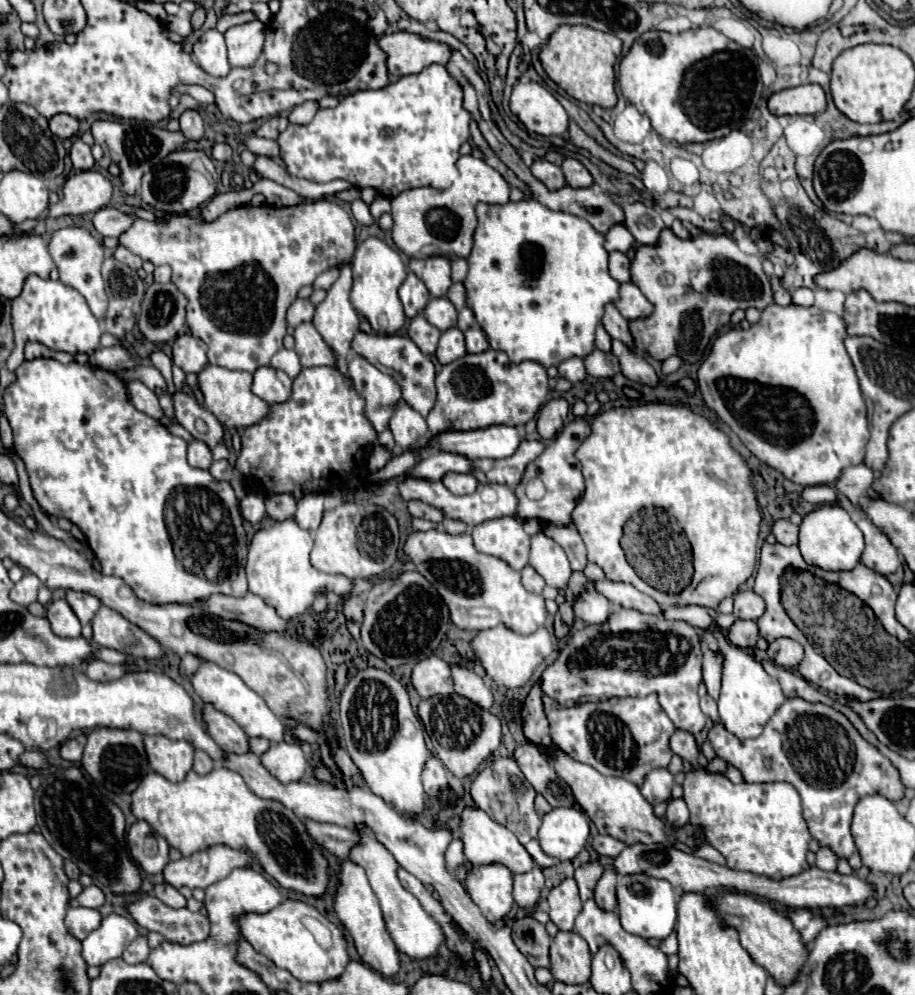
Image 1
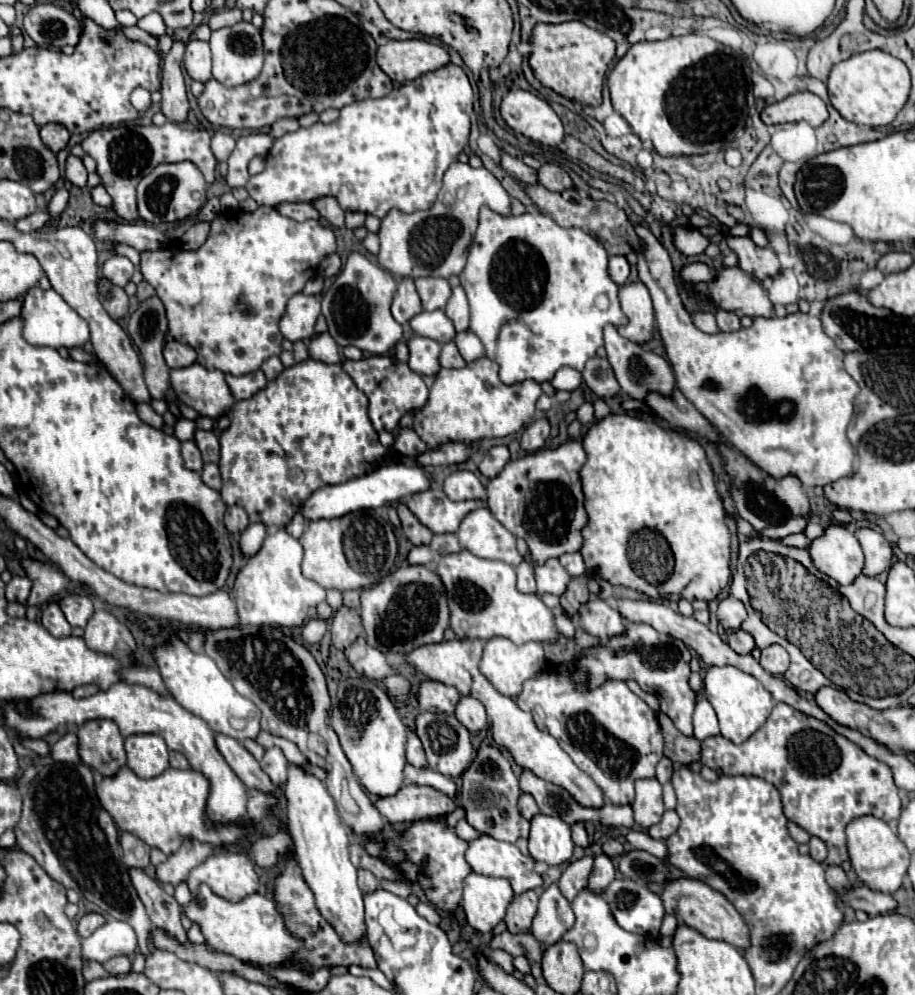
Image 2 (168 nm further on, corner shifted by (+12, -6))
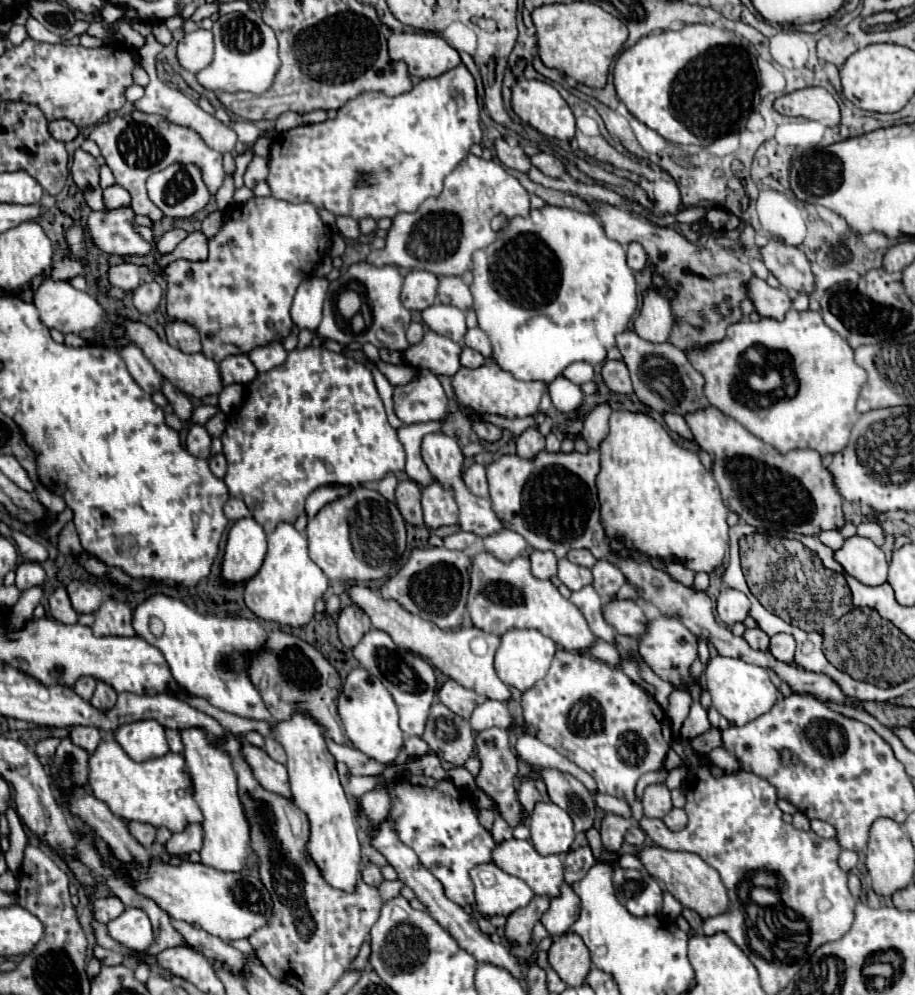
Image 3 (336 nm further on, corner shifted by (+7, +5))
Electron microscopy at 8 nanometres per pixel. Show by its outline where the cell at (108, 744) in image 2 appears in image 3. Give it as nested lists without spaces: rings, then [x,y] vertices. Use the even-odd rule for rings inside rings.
[[[97,682],[95,694],[91,698],[91,706],[97,706],[97,710],[111,710],[117,702],[117,692],[105,684],[105,682]]]

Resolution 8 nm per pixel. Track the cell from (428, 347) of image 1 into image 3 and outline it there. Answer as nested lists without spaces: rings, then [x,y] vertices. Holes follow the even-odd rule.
[[[427,330],[419,344],[413,344],[405,350],[409,364],[419,368],[429,368],[433,374],[453,376],[459,370],[459,352],[461,346],[451,338],[445,338],[433,330]]]

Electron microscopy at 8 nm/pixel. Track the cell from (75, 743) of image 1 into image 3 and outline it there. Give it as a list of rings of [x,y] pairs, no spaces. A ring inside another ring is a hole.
[[[73,726],[69,732],[69,738],[75,746],[81,746],[89,754],[93,754],[101,744],[101,732],[91,726]]]

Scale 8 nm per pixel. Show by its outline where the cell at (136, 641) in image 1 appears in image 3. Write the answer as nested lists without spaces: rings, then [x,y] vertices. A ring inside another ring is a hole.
[[[105,600],[101,608],[93,614],[93,634],[97,636],[135,636],[133,630],[133,612],[127,604],[117,600]]]

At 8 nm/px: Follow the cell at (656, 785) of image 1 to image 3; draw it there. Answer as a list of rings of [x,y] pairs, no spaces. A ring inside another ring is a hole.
[[[665,782],[649,784],[643,792],[641,802],[643,802],[643,810],[647,818],[663,818],[673,808],[671,794]]]

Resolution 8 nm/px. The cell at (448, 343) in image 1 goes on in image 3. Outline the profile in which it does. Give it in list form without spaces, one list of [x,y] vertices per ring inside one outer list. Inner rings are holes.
[[[463,346],[461,348],[461,364],[463,366],[467,366],[467,368],[477,368],[477,366],[481,366],[483,364],[483,356],[481,354],[477,354],[475,350],[469,350],[467,346]]]

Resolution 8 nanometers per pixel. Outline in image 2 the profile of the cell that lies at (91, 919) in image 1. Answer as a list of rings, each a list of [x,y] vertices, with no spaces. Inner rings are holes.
[[[86,913],[80,923],[78,923],[78,935],[80,937],[88,937],[92,935],[98,927],[102,927],[106,923],[106,917],[100,913]]]

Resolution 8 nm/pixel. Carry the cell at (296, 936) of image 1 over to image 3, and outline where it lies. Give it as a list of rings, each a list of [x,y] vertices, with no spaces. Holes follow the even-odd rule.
[[[117,858],[111,860],[113,866],[125,866],[137,884],[139,894],[153,898],[171,918],[185,920],[189,924],[199,924],[205,932],[221,938],[223,942],[249,938],[255,930],[269,922],[273,910],[273,902],[269,892],[265,890],[259,876],[245,874],[245,872],[221,872],[209,866],[183,862],[181,866],[171,866],[161,860],[153,860],[151,866],[145,870],[141,866],[129,866],[119,862]]]

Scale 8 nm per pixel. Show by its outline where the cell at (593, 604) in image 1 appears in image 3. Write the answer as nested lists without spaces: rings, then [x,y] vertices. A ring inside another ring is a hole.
[[[613,596],[603,604],[603,616],[609,626],[625,636],[641,636],[647,628],[647,618],[633,600],[619,600]]]

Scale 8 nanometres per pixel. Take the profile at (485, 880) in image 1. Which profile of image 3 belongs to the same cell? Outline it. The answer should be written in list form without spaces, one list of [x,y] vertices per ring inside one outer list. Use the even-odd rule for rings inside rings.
[[[481,864],[471,870],[475,886],[475,904],[479,914],[509,916],[513,910],[523,908],[535,896],[533,890],[517,876],[499,870],[495,864]]]

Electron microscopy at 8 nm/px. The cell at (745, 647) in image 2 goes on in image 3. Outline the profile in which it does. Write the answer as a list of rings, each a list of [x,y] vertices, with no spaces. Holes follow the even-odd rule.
[[[747,628],[743,638],[753,650],[767,650],[769,648],[769,636],[761,628]]]

